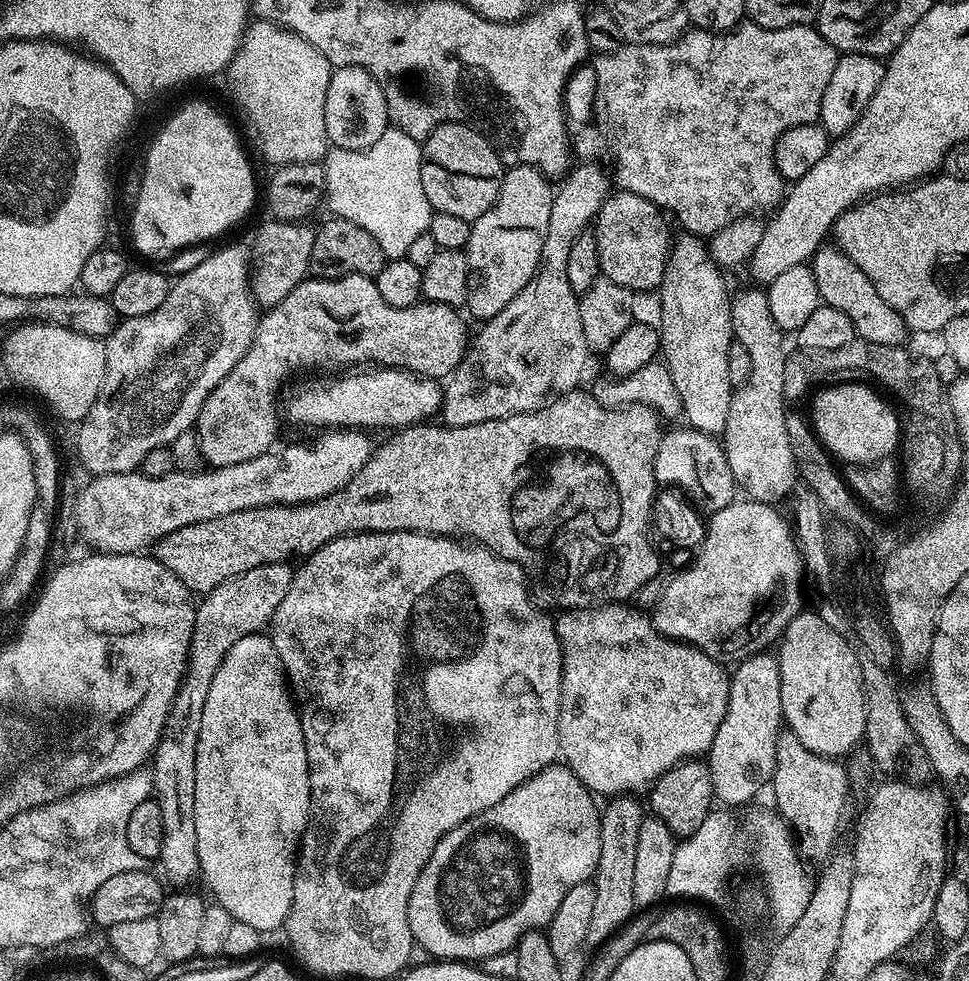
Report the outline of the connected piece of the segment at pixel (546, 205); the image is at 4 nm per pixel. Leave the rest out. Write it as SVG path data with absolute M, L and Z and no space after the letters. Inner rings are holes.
M517 164L504 173L504 181L496 199L496 205L482 218L471 221L468 253L469 308L480 322L494 318L518 294L522 286L534 278L542 254L542 242L546 242L546 226L550 223L550 206L554 188L549 177L529 164Z

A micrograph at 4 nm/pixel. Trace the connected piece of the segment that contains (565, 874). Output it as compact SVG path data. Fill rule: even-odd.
M557 762L506 794L490 810L450 830L434 846L434 854L410 894L408 917L413 941L440 962L483 962L494 954L513 951L522 934L547 926L566 893L596 875L601 813L596 800L571 768Z

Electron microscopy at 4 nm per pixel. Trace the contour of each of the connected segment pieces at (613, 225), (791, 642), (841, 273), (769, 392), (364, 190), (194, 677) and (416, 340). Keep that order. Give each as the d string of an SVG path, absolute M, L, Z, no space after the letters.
M616 190L607 196L594 221L603 279L612 280L633 294L659 289L670 257L668 224L664 219L661 209L638 194Z
M816 610L800 611L784 627L784 635L778 641L787 731L794 733L806 750L819 756L847 757L864 739L867 706L858 652L851 643L847 635L828 626Z
M828 247L817 248L815 256L810 261L814 282L818 282L821 301L834 310L842 310L842 314L850 318L859 339L882 343L883 346L903 345L906 340L906 329L898 310L894 310L894 306L890 306L886 298L882 298L882 294L874 290L874 282L870 282L870 278L866 278L866 274L862 274L862 270L854 266L854 262L847 254L841 252L839 247Z
M767 291L746 292L731 297L732 335L750 354L750 378L732 393L730 414L722 433L722 447L737 489L753 500L777 502L798 482L796 462L786 430L786 399L783 394L785 333L770 314Z
M389 126L382 134L382 138L375 142L374 146L370 146L369 149L364 149L361 152L347 152L346 149L337 148L329 151L326 159L323 161L324 165L324 183L326 185L326 208L328 208L333 217L349 220L354 222L358 226L362 226L362 230L366 230L366 234L374 234L374 242L378 242L378 246L382 246L385 257L388 260L398 260L407 257L410 245L418 238L418 234L422 234L428 230L430 226L430 218L432 217L432 207L430 202L426 198L426 190L422 190L422 170L420 169L420 158L422 155L421 141L410 138L410 134L406 134L401 128L395 126Z
M279 564L258 566L254 570L246 570L246 574L230 578L222 582L199 601L196 610L194 634L188 655L188 670L183 683L180 684L180 693L172 703L172 710L168 715L168 723L164 726L164 735L161 736L156 751L150 757L150 779L154 789L154 799L162 810L162 850L158 857L158 864L164 867L164 872L173 880L173 885L184 886L187 880L197 879L200 871L198 862L198 833L194 827L194 762L198 750L198 730L202 726L202 706L206 706L206 693L210 691L210 682L222 666L222 658L234 646L234 642L242 642L242 638L263 633L271 625L274 610L282 603L282 598L292 585L293 573L284 571Z
M339 276L333 280L322 280L319 278L309 278L303 280L298 286L294 286L294 290L290 290L290 294L286 294L286 298L282 298L282 302L271 305L267 309L268 312L259 317L256 325L256 333L252 339L252 344L246 350L246 354L236 363L234 370L230 370L230 374L226 374L226 378L222 378L222 382L218 382L218 386L214 386L214 390L206 398L206 402L202 406L202 410L198 414L194 425L194 435L198 445L199 455L204 456L205 465L213 468L221 468L222 466L238 466L238 462L250 462L250 458L258 458L262 454L266 454L273 447L272 444L276 440L276 395L280 392L280 383L284 380L284 375L291 370L295 364L308 364L311 360L321 360L324 364L344 364L347 360L368 360L364 362L375 362L377 365L385 368L407 368L409 372L414 372L418 376L426 376L429 378L451 377L452 372L464 360L464 354L468 351L470 344L470 332L464 326L464 320L459 315L457 309L450 308L445 304L429 304L421 302L414 306L406 306L399 308L398 306L390 306L390 302L386 302L382 298L382 294L378 294L378 286L375 279L371 276Z

